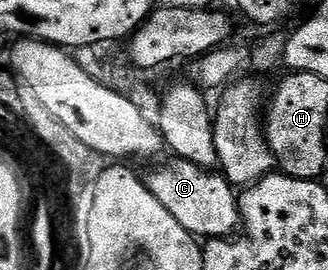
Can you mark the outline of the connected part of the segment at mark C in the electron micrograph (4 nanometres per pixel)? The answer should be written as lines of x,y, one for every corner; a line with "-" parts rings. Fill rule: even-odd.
170,158
167,164
144,176
144,183
160,206
164,206
164,210
168,210
168,214
172,214
172,218
196,238
206,236
210,240
220,240
233,237
239,231
238,196
225,176
217,171
201,168
187,160

